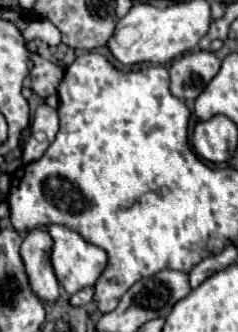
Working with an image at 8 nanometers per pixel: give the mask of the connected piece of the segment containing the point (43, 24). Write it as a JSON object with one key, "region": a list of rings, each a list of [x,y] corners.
{"region":[[[34,18],[27,22],[27,28],[23,32],[26,43],[40,39],[49,46],[58,46],[61,43],[61,33],[58,28],[45,18]]]}

